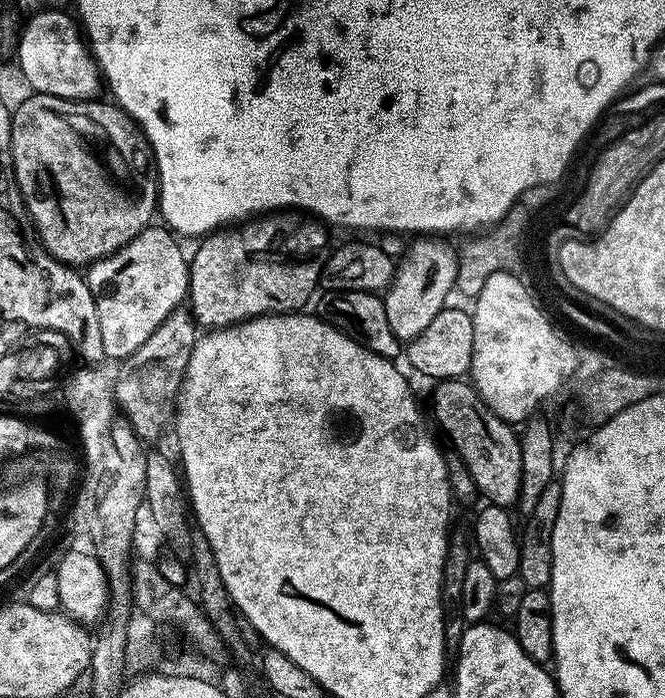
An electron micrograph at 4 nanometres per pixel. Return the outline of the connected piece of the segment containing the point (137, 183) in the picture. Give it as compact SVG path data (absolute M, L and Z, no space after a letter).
M38 106L36 110L30 110L30 132L24 134L28 136L12 136L10 162L38 162L34 180L36 192L46 198L52 198L58 204L60 216L64 216L64 212L68 214L68 222L64 222L62 226L46 228L48 232L43 245L54 250L55 260L69 266L90 266L93 261L100 260L101 257L108 256L128 244L142 229L153 223L152 215L155 217L158 212L157 181L147 180L149 177L144 174L129 174L132 169L132 156L124 160L122 154L118 154L114 142L110 142L110 137L100 131L95 118Z

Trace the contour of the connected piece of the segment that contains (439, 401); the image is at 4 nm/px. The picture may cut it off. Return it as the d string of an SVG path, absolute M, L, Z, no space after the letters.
M467 379L442 380L436 388L436 416L440 419L448 436L456 446L455 451L464 460L469 474L476 483L476 491L481 497L485 496L488 504L497 504L499 508L511 509L520 499L520 483L523 481L522 450L518 432L512 428L509 421L504 420L498 413L492 411L479 396L476 389Z

